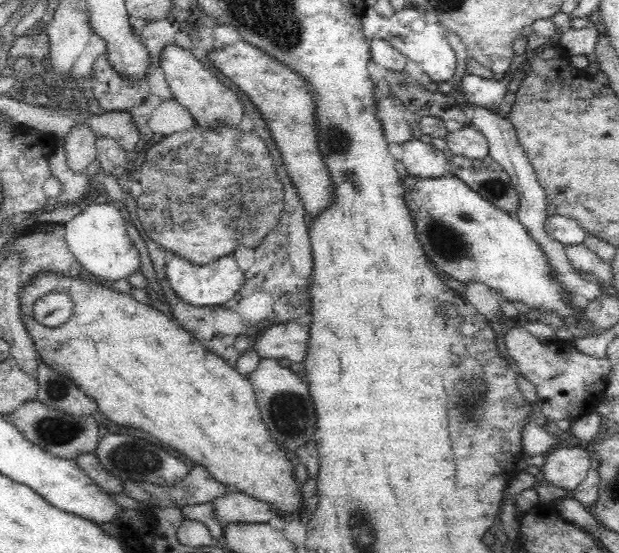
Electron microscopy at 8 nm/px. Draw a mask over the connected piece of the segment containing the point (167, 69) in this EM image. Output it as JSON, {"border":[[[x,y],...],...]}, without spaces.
{"border":[[[168,44],[162,48],[158,61],[160,62],[158,75],[166,79],[175,100],[192,114],[197,124],[207,127],[239,125],[245,114],[243,103],[233,91],[214,78],[209,68],[197,60],[191,51],[179,45]]]}

